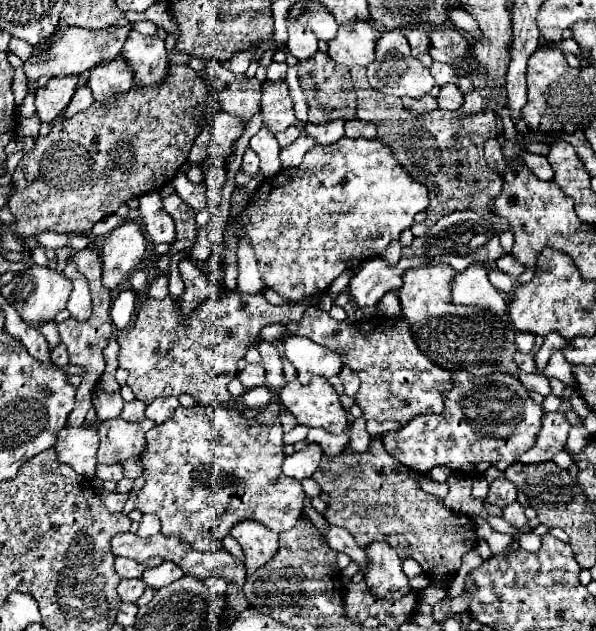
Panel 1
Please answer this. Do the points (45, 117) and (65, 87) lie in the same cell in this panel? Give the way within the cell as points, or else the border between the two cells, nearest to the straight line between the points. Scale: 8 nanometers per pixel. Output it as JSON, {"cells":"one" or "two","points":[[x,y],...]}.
{"cells":"one","points":[[47,100]]}

